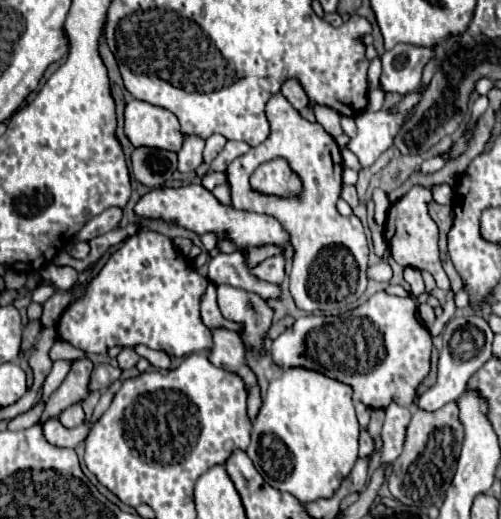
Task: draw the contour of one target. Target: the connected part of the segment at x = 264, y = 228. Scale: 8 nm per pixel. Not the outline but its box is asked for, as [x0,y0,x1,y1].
[135,185,293,261]

